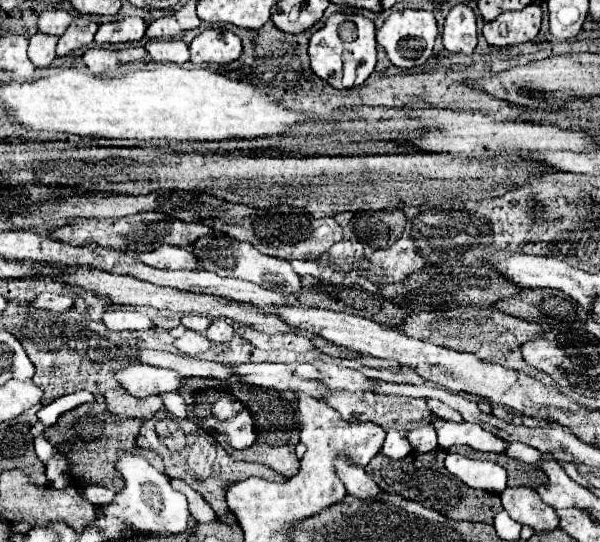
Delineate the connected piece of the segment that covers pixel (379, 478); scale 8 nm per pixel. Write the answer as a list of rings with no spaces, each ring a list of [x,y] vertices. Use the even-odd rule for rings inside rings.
[[[433,450],[433,452],[427,452],[427,454],[411,452],[409,456],[405,456],[405,460],[385,460],[381,454],[377,454],[365,466],[365,472],[387,494],[399,494],[403,498],[415,500],[423,506],[429,506],[429,508],[441,512],[443,516],[447,516],[451,520],[493,524],[495,514],[503,510],[499,496],[493,496],[493,494],[487,494],[487,492],[473,490],[473,488],[465,486],[461,480],[457,480],[453,474],[447,472],[443,460],[445,460],[443,450]]]

